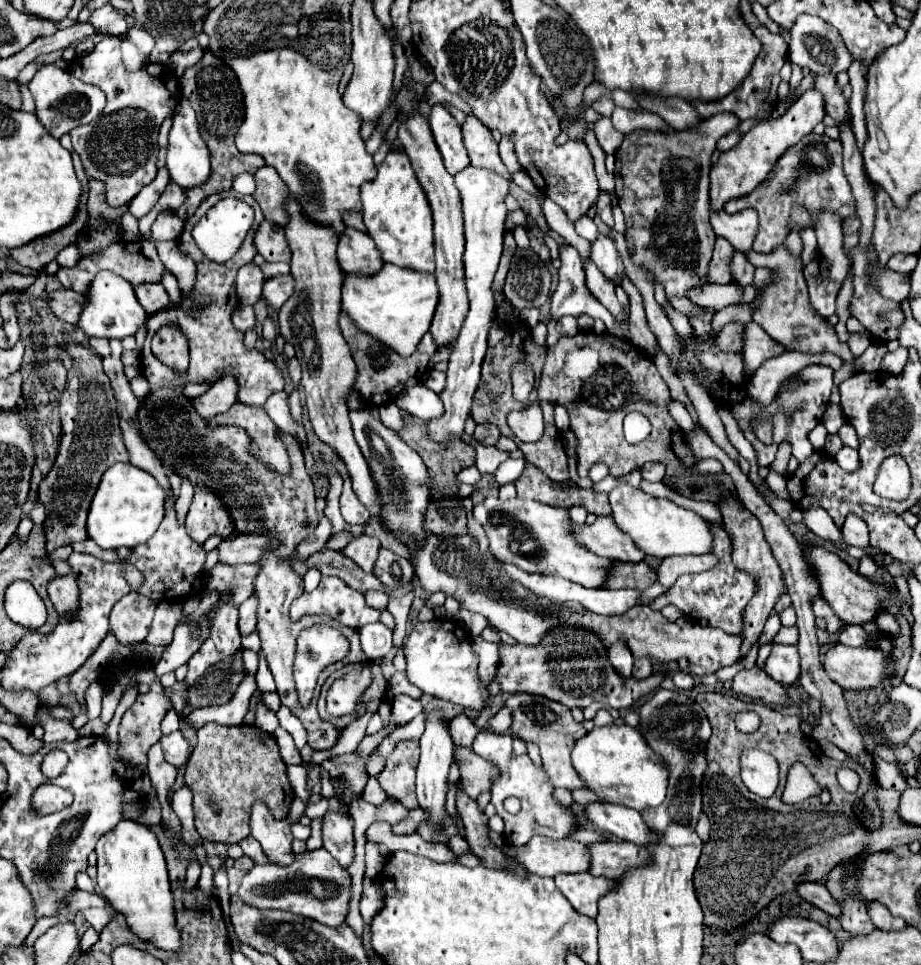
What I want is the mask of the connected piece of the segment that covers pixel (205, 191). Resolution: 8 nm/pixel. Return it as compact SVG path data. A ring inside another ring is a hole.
M207 50L205 56L195 66L191 66L183 72L179 82L181 82L183 96L189 100L189 104L197 112L199 132L211 150L211 176L209 176L209 180L197 188L185 190L187 200L177 210L179 216L183 220L187 220L189 216L195 214L195 210L199 208L199 204L207 196L231 190L231 184L239 174L243 174L243 172L255 174L265 164L265 160L257 154L241 154L235 148L235 134L239 130L239 124L243 122L243 96L239 92L239 84L235 80L235 74L231 72L231 68L227 68L227 64L223 64L223 60L219 60L217 56L213 56Z

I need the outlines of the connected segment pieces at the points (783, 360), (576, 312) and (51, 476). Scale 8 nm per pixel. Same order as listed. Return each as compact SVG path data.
M785 352L781 356L773 356L773 358L765 360L765 364L761 364L755 370L755 374L749 378L747 394L761 408L767 408L775 400L783 380L787 376L791 376L791 372L799 372L799 370L807 368L809 364L827 364L827 366L839 370L843 366L843 360L835 354L803 356L803 352Z
M567 246L559 252L559 260L561 260L561 268L559 268L559 282L557 282L557 288L551 296L551 318L553 320L559 320L563 316L591 316L591 318L601 318L605 324L607 324L607 332L615 332L619 338L627 338L629 336L629 330L627 326L621 322L621 326L617 326L617 320L607 312L607 308L589 292L587 284L585 284L585 272L583 272L583 264L581 264L581 256L579 252L573 248L573 246Z
M69 344L67 352L73 358L73 368L67 374L67 386L59 400L61 414L61 440L53 468L39 486L41 502L47 508L45 538L47 552L59 546L73 544L87 538L85 520L93 494L107 468L117 462L129 462L129 454L121 436L119 416L115 410L115 398L107 374L101 366L101 356L79 346Z

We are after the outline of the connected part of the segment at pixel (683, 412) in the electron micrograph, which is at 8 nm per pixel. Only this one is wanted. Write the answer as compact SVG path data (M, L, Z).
M669 400L667 410L669 410L671 418L673 418L681 428L685 428L685 430L691 430L691 428L693 428L691 416L689 416L689 412L687 412L687 408L685 408L683 404L679 404L677 400Z

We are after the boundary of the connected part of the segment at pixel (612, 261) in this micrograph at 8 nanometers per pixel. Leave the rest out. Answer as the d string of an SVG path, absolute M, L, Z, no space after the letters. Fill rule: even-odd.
M597 236L597 240L591 244L591 258L609 280L613 280L621 272L621 256L609 236Z

